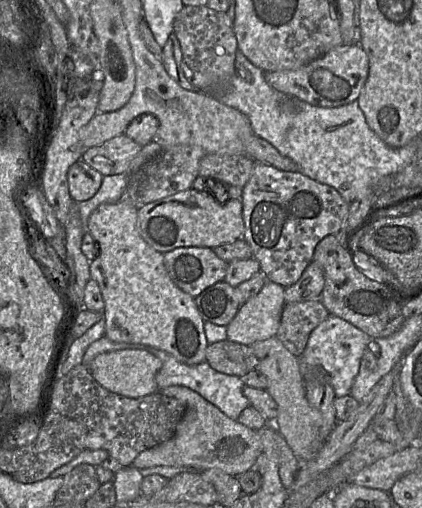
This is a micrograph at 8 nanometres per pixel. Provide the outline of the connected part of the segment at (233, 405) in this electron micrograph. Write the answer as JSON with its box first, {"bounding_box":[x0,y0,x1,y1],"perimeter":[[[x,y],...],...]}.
{"bounding_box":[144,346,250,421],"perimeter":[[[145,346],[144,349],[150,351],[162,361],[162,368],[155,378],[160,390],[170,386],[185,386],[197,392],[227,417],[235,421],[238,420],[241,412],[250,405],[249,400],[243,394],[244,384],[240,377],[220,373],[214,370],[207,362],[202,362],[198,365],[186,365],[162,350],[150,346]]]}

